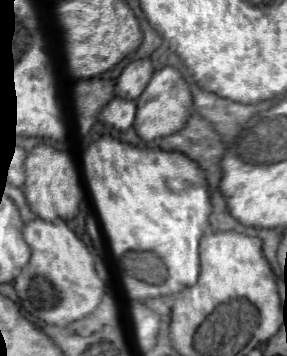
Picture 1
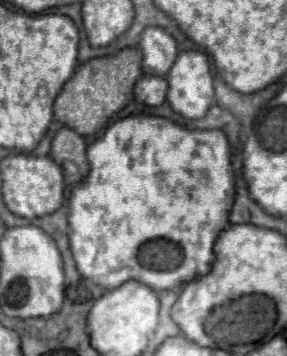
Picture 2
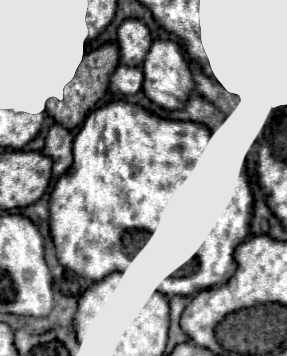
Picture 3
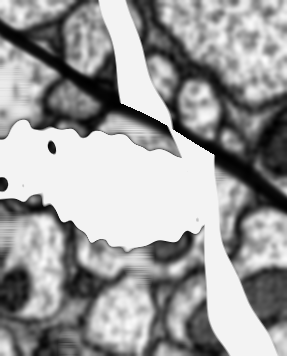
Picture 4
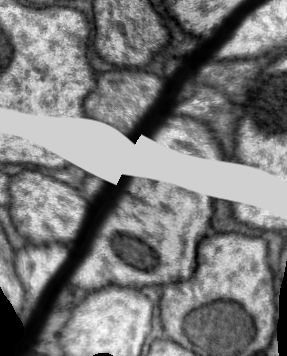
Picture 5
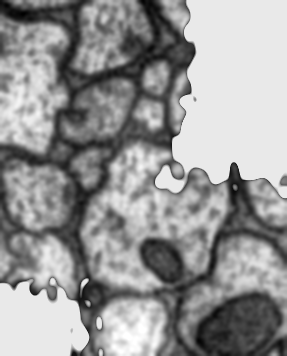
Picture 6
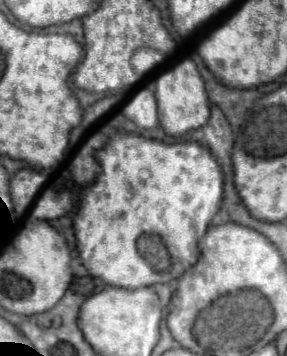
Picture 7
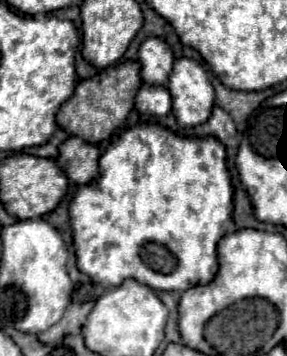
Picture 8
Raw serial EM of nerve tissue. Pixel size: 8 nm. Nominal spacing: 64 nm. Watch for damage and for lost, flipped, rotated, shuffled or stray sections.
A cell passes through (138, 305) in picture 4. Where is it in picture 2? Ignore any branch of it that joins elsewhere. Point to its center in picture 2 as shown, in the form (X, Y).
(121, 324)

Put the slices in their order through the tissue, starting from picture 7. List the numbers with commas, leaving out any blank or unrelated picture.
7, 6, 1, 5, 8, 4, 3, 2

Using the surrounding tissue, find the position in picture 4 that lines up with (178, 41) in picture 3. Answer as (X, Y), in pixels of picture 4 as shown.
(210, 71)

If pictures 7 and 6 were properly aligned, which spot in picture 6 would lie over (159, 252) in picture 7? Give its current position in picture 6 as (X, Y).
(167, 261)

